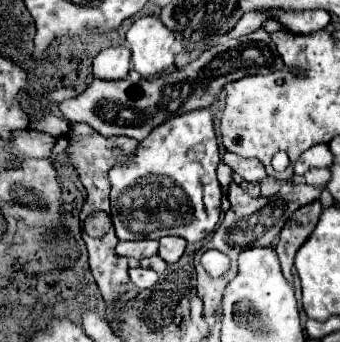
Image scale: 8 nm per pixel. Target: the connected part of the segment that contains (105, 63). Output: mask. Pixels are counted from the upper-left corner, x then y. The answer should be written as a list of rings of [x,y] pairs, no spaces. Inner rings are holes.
[[[115,46],[101,50],[93,60],[93,74],[101,80],[119,80],[127,78],[131,54],[127,46]]]

